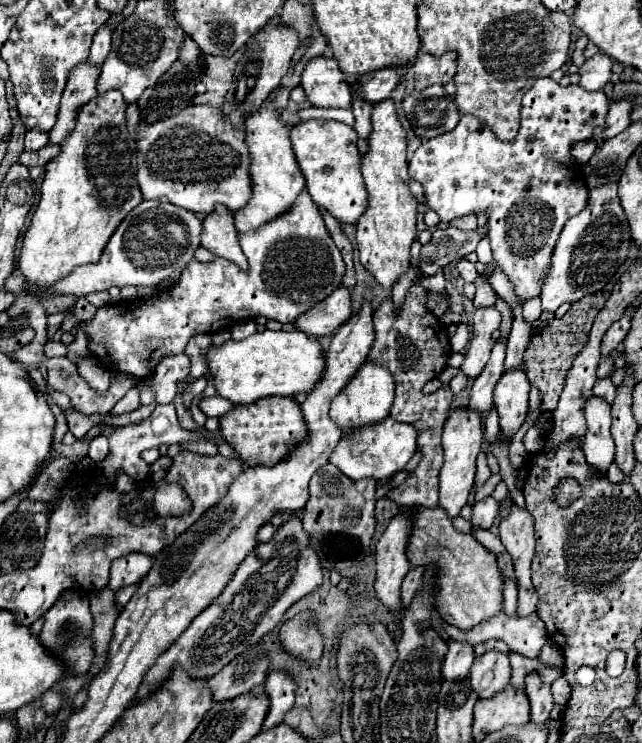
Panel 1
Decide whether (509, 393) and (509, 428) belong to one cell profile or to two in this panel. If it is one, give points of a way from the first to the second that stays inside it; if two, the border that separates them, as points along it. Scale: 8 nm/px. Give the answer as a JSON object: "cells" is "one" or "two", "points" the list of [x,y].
{"cells":"one","points":[[514,400],[511,413]]}

